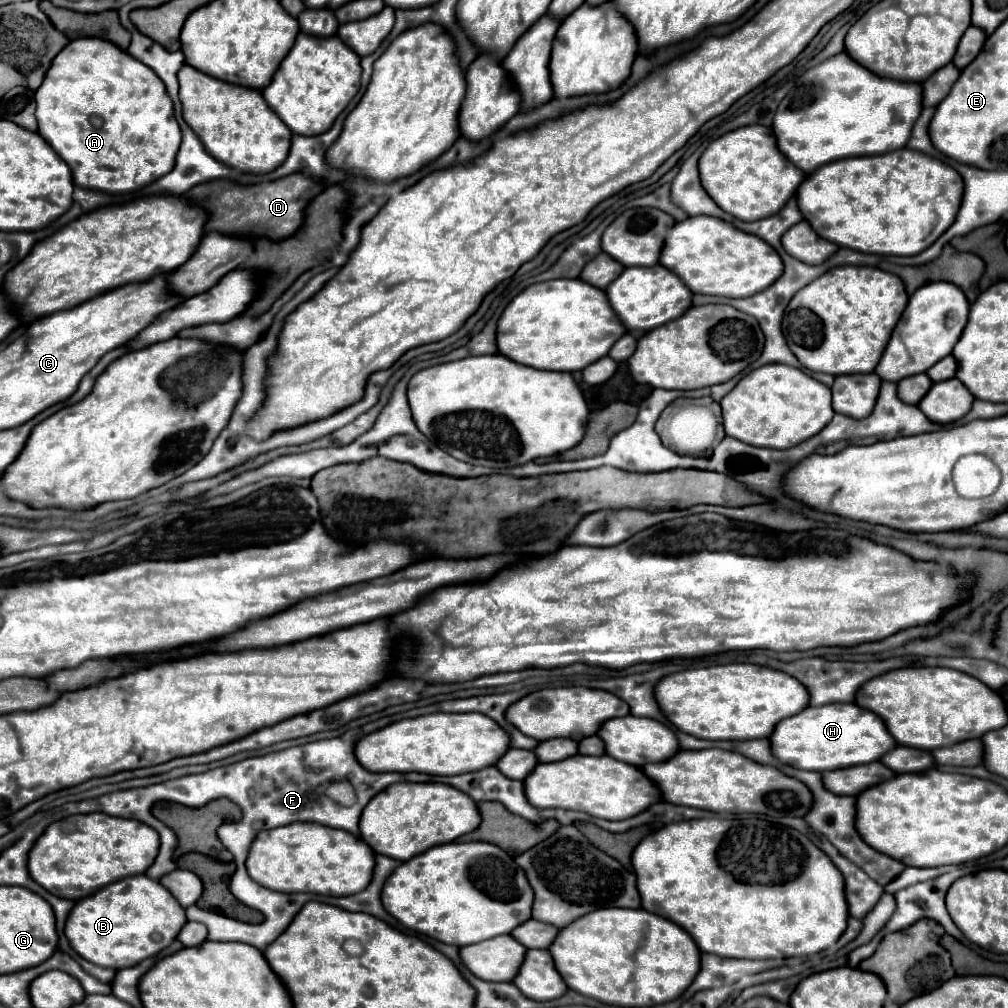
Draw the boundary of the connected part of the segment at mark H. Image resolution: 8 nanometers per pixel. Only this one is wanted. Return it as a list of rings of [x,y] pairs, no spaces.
[[[831,703],[823,707],[807,707],[801,713],[781,719],[771,737],[771,753],[785,765],[807,771],[829,771],[851,765],[879,761],[887,751],[897,747],[885,729],[885,723],[871,711],[855,703]]]

